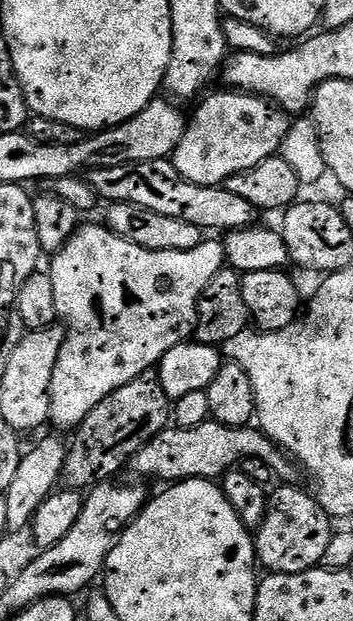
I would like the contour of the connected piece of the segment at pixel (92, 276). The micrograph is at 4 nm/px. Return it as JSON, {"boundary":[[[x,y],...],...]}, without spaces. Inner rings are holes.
{"boundary":[[[84,223],[67,245],[54,253],[52,260],[55,261],[49,267],[53,294],[57,297],[57,314],[67,330],[61,354],[57,354],[57,366],[53,366],[50,423],[68,430],[78,428],[89,410],[109,398],[113,390],[150,373],[173,346],[192,339],[201,294],[225,266],[224,245],[218,239],[204,239],[203,244],[193,250],[154,252],[125,242],[125,238],[99,224]]]}

